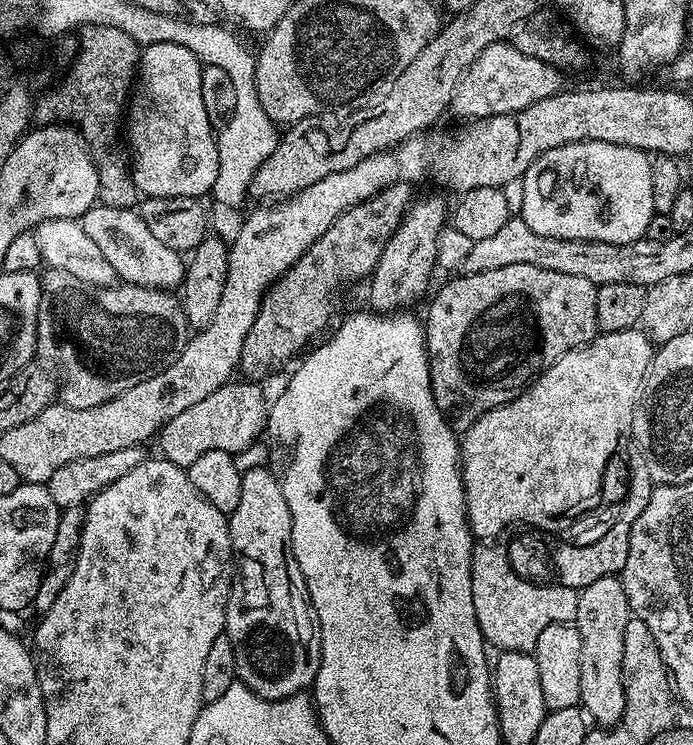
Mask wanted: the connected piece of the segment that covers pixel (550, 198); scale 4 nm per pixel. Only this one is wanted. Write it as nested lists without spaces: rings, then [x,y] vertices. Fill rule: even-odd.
[[[583,140],[554,150],[546,150],[526,170],[522,186],[522,210],[519,219],[534,230],[550,238],[563,240],[593,240],[625,244],[644,236],[646,226],[654,214],[654,198],[650,195],[649,153],[630,146],[618,146],[610,142]]]

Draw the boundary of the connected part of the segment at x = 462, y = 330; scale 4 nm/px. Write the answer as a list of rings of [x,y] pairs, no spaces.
[[[502,266],[502,270],[486,270],[485,272],[469,272],[460,274],[457,280],[452,280],[449,284],[444,284],[436,292],[436,297],[432,300],[432,305],[428,308],[428,320],[424,324],[424,341],[428,346],[429,364],[432,370],[432,393],[434,402],[438,402],[438,410],[452,425],[457,433],[463,434],[468,427],[482,414],[510,402],[523,392],[537,376],[545,372],[550,365],[558,362],[562,354],[566,354],[575,348],[582,348],[591,342],[598,335],[596,318],[598,306],[596,305],[597,284],[590,282],[590,278],[582,278],[578,274],[558,274],[558,270],[542,270],[538,266]]]

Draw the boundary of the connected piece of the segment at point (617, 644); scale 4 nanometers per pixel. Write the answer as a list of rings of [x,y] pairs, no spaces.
[[[619,575],[598,578],[579,589],[575,625],[582,638],[582,690],[580,704],[587,719],[603,729],[614,728],[626,710],[622,678],[622,650],[626,622],[633,619],[623,579]]]

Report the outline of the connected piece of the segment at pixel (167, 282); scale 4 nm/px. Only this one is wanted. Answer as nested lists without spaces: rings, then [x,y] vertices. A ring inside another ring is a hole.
[[[97,203],[84,216],[79,217],[82,230],[86,230],[94,241],[94,246],[102,250],[106,262],[114,266],[117,277],[125,280],[128,286],[154,288],[157,290],[176,290],[184,283],[186,260],[181,253],[170,250],[159,238],[154,238],[142,222],[139,211],[131,208],[115,208]]]

